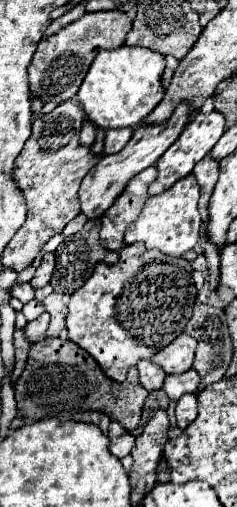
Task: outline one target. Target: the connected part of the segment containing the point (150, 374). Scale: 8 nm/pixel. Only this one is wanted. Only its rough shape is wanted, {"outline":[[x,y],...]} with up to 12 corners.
{"outline":[[140,361],[140,383],[162,389],[166,373],[152,361]]}

